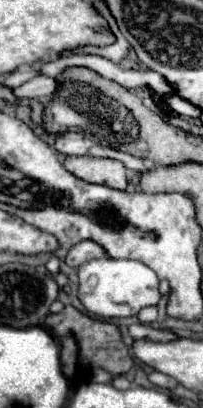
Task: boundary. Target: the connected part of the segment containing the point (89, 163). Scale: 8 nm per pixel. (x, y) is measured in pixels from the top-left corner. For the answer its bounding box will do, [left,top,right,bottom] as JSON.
[65,157,127,191]

